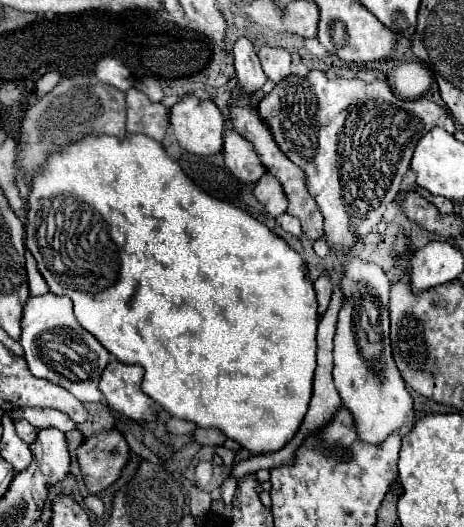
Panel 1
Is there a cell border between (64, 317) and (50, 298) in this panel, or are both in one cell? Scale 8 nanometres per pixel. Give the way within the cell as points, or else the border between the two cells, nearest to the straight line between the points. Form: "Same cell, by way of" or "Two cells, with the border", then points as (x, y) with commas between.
Same cell, by way of (55, 308)

